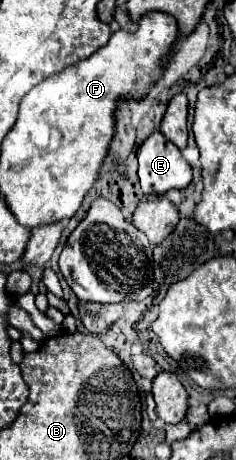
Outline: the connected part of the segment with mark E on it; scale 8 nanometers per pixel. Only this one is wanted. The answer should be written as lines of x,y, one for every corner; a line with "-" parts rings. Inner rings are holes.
152,133
138,151
138,177
142,191
150,193
166,193
168,189
184,189
192,181
192,167
182,157
180,149
174,143
168,143
162,133

